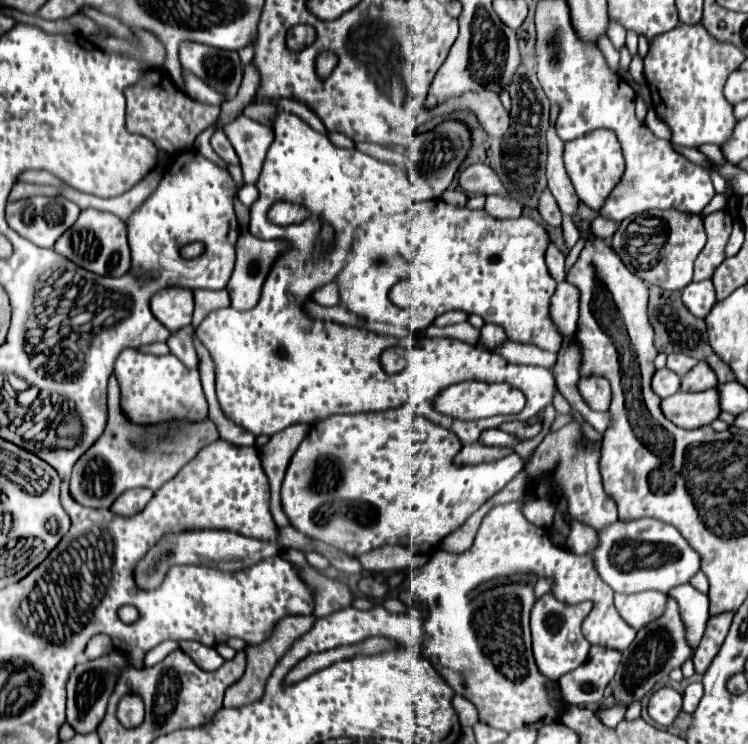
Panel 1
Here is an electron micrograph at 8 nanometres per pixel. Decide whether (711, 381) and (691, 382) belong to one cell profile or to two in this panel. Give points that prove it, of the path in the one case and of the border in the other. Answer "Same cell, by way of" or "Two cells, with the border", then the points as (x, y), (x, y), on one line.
Same cell, by way of (694, 382)

